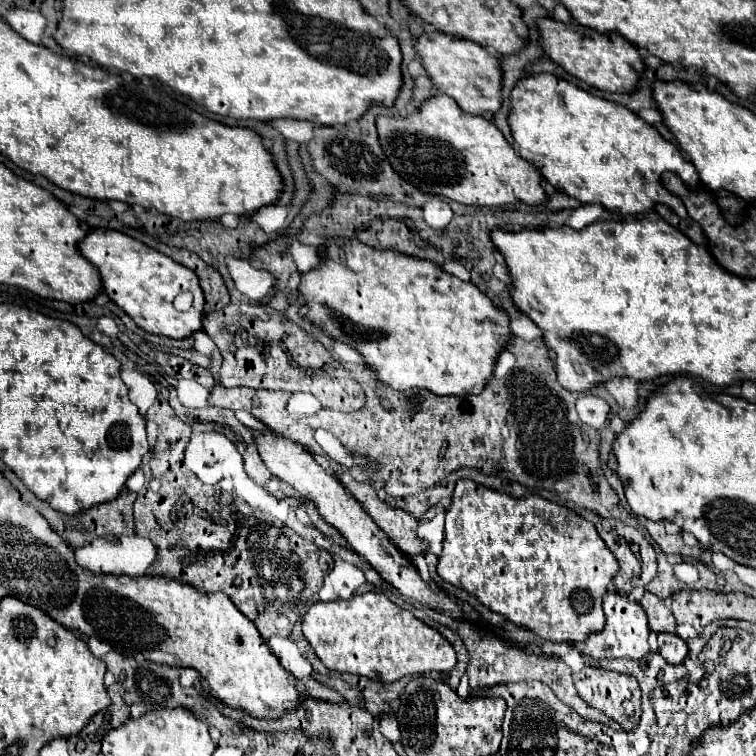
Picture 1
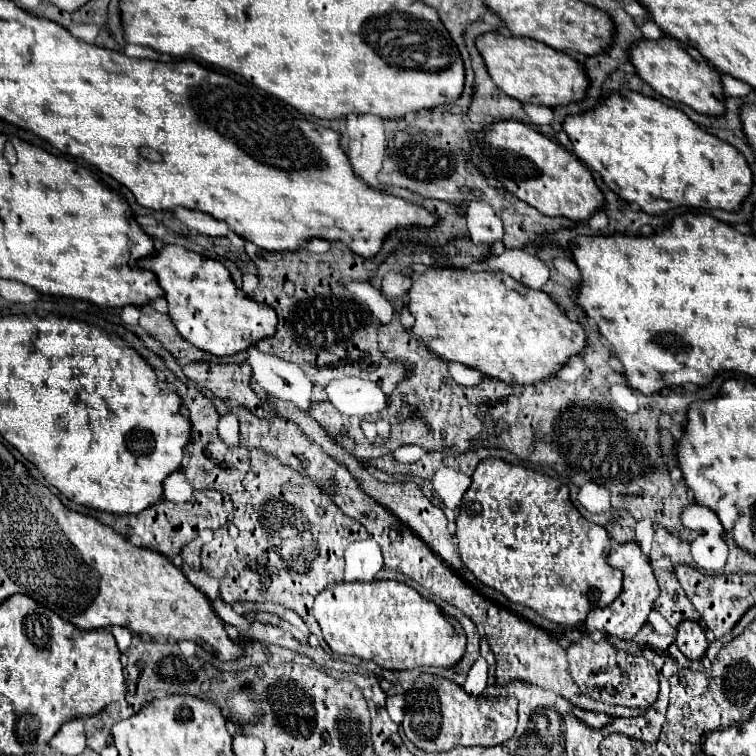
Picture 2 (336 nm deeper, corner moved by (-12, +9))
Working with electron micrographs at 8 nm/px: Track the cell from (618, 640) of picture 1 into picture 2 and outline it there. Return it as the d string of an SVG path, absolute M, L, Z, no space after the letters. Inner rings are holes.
M628 541L628 543L622 543L622 545L612 547L612 551L608 553L608 565L610 567L616 567L616 569L620 569L624 573L622 593L608 607L594 609L588 615L588 619L584 621L584 631L600 631L604 635L618 635L622 639L632 639L640 631L640 627L648 621L648 613L652 611L654 601L660 595L660 589L658 589L656 577L652 573L650 561L642 553L642 549L640 549L638 543Z

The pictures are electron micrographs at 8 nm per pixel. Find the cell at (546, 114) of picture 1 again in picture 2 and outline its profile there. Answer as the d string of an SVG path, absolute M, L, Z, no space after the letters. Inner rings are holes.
M620 91L598 103L588 113L568 115L564 121L564 131L572 141L574 155L582 159L584 165L600 173L604 183L616 195L628 203L640 205L640 209L648 215L662 215L680 205L696 209L738 211L754 185L748 161L738 149L696 125L684 111L668 107L662 101L642 93Z

